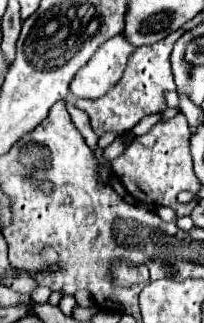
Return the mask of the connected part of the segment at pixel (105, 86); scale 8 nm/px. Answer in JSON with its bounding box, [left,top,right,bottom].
[70,35,136,99]

